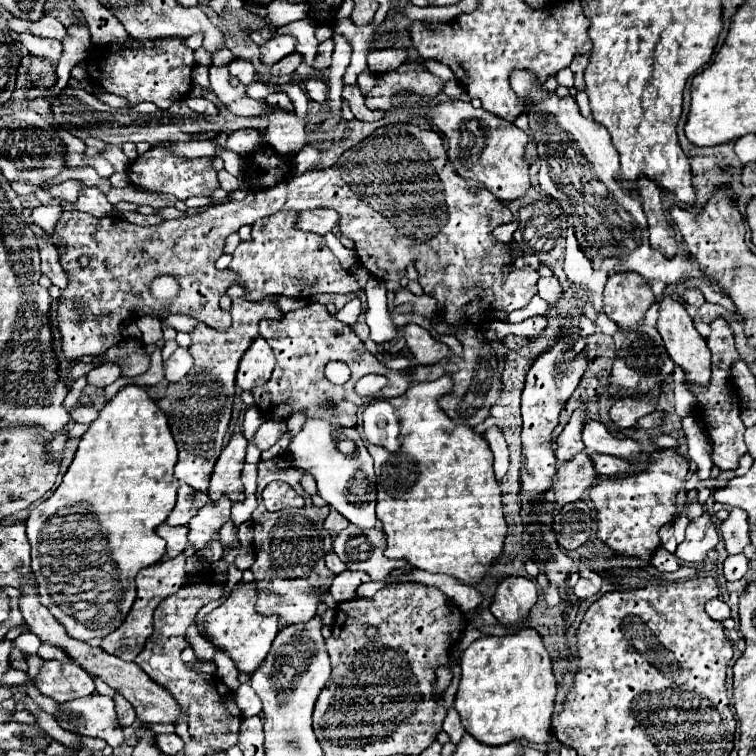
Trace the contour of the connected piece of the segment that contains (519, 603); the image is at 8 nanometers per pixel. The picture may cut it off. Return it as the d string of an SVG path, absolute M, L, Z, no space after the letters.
M508 577L498 585L490 611L500 625L516 627L518 623L526 621L536 597L536 583L532 579Z

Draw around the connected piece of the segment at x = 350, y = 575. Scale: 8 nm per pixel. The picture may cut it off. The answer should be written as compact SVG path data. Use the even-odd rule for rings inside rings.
M346 569L344 573L334 577L330 593L334 595L336 603L342 603L342 601L348 601L348 599L354 597L354 591L356 591L358 585L368 583L368 581L372 581L372 579L366 573L362 573L362 571L348 571Z

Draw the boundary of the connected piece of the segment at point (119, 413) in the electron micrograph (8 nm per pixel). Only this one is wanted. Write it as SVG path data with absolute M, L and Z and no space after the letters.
M128 385L104 405L100 417L80 439L76 457L54 495L32 509L30 517L26 519L26 533L32 545L32 573L42 587L54 583L72 583L76 577L82 577L96 583L112 583L112 589L118 593L116 601L106 605L104 627L86 625L84 635L76 633L76 629L68 629L70 637L86 641L90 637L104 637L112 633L126 619L136 599L136 573L144 567L156 565L164 557L166 543L156 535L156 527L168 519L176 503L176 489L180 485L174 477L176 459L178 451L168 429L168 419L148 397L146 389Z

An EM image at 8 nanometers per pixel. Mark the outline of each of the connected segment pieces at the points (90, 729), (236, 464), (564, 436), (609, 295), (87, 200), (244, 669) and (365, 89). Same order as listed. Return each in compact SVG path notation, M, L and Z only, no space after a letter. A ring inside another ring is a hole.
M90 695L72 699L58 705L54 713L58 725L70 733L84 737L104 739L110 747L118 747L124 741L122 727L118 727L114 701L102 695Z
M242 433L232 435L230 443L220 453L214 473L210 477L210 501L218 503L220 497L228 497L230 501L244 501L244 485L240 481L240 471L246 455L246 439Z
M582 405L578 411L574 411L572 419L570 419L568 425L564 427L564 431L558 435L554 453L556 453L556 459L558 459L560 463L564 463L564 461L572 459L576 453L584 451L584 443L582 443L582 437L580 437L582 419L586 419L586 409L584 409L584 405Z
M610 275L604 289L604 313L622 329L638 325L644 313L656 303L650 283L642 275Z
M82 187L78 203L74 203L76 209L86 211L94 217L110 217L112 215L112 205L108 203L108 199L96 189L96 187Z
M256 583L236 585L232 595L226 599L226 603L216 607L202 621L206 639L212 645L216 645L218 649L226 651L228 657L234 661L234 667L240 673L252 673L262 665L262 661L268 655L270 645L272 645L272 641L274 641L274 637L278 633L278 621L274 617L264 617L264 615L258 615L254 611L256 599L258 599Z
M366 69L366 71L362 71L362 73L358 75L358 87L360 87L362 95L368 95L374 85L376 85L376 75L374 75L372 71Z

